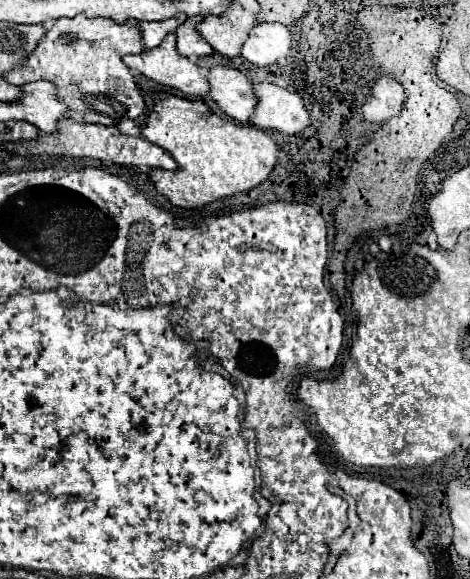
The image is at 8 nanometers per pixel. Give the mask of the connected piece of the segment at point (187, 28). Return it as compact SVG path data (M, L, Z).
M200 16L188 18L188 20L176 30L176 36L178 36L176 48L178 48L178 52L180 52L182 56L186 56L186 58L190 58L190 56L208 56L208 54L214 52L212 46L210 46L210 44L198 34L198 30L196 30L196 26L198 26L202 20L204 20L204 18L200 18Z

